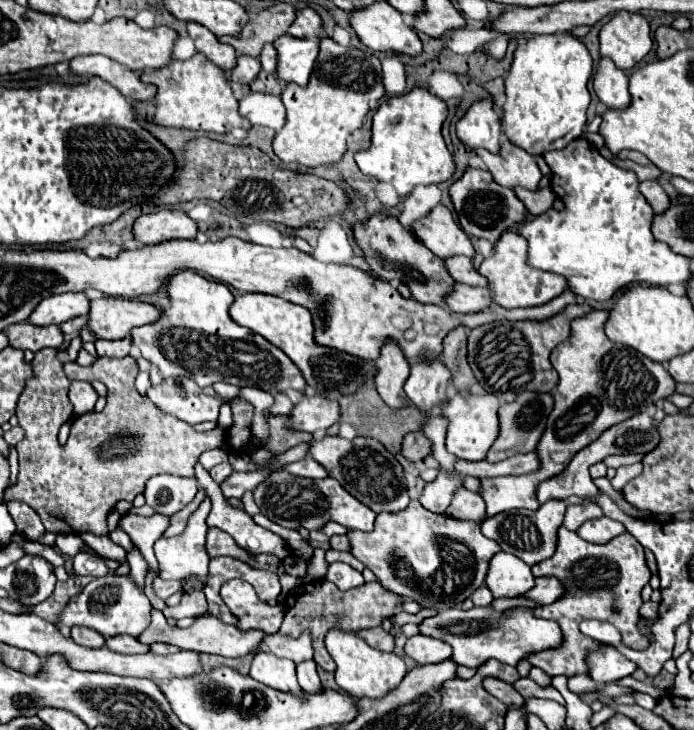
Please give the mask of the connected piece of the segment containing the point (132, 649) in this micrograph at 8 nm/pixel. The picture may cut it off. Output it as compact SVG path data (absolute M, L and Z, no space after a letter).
M114 636L114 638L108 638L106 640L106 646L110 646L110 650L120 652L120 654L140 654L140 652L148 652L148 646L140 644L132 636Z

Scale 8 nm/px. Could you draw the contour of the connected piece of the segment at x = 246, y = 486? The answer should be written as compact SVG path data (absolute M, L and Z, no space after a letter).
M264 470L264 472L232 472L232 476L228 476L220 488L222 488L222 494L226 498L240 498L246 490L254 490L266 476L270 474L270 470Z

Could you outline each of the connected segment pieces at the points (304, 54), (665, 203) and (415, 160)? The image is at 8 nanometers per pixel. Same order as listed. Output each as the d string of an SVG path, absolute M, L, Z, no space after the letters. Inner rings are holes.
M312 8L296 10L296 22L292 22L288 32L274 42L278 52L276 76L286 84L294 82L298 86L306 86L318 56L318 44L322 36L320 16Z
M656 180L640 182L640 192L644 194L646 202L652 206L652 210L656 214L662 214L670 206L670 198L666 196L666 192L662 190L662 186Z
M414 88L404 96L388 98L372 116L370 146L356 152L358 168L380 182L392 184L400 198L408 196L418 184L428 186L446 182L454 174L452 154L440 134L446 114L446 104L424 88ZM392 118L398 118L398 124L392 124Z

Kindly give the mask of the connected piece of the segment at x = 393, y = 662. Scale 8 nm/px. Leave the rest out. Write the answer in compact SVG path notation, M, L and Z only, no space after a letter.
M338 626L328 630L326 648L338 666L336 668L338 686L354 698L364 698L364 696L366 698L382 698L392 688L396 688L402 682L402 676L406 676L406 672L408 672L404 658L396 656L394 652L382 652L382 650L370 648L356 632L348 632Z

